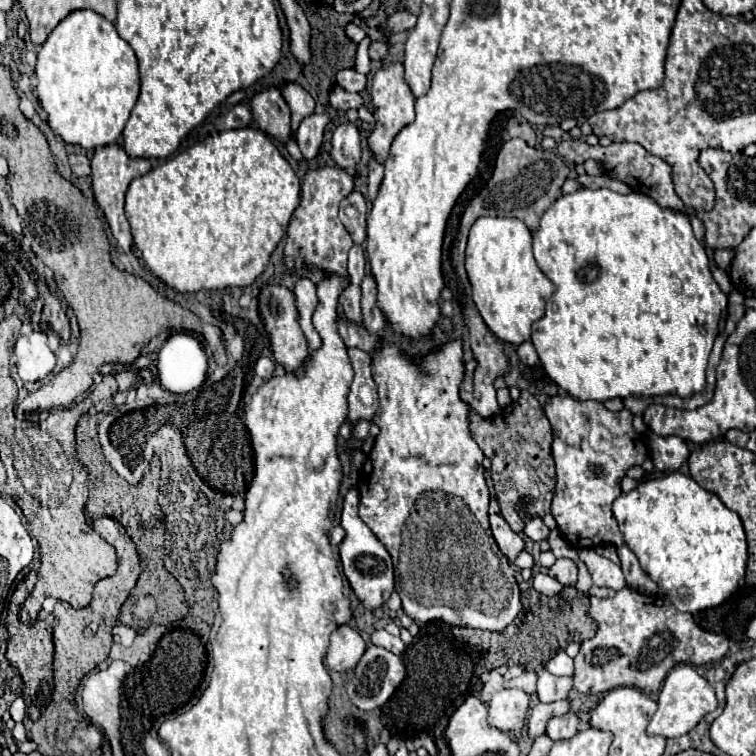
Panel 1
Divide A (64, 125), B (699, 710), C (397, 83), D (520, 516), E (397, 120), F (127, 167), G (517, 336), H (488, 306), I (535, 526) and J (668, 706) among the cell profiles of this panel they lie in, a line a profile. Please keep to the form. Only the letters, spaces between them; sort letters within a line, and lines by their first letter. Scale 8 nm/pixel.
A
B J
C E
D
F
G H
I

